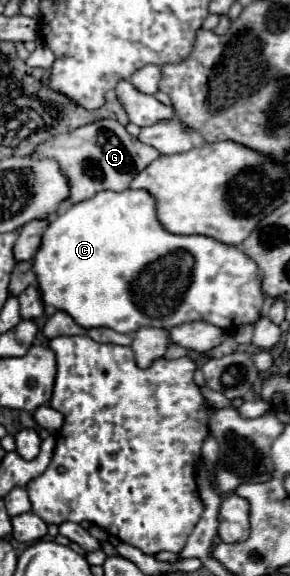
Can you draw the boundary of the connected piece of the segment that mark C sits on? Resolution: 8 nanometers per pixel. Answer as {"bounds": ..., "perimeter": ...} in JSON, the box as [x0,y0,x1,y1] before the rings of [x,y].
{"bounds":[32,189,264,333],"perimeter":[[[126,189],[122,193],[100,191],[92,199],[74,203],[56,215],[46,227],[42,243],[32,259],[42,303],[72,315],[84,327],[112,327],[118,333],[134,333],[150,325],[172,329],[188,321],[208,321],[222,329],[236,329],[258,319],[264,303],[258,267],[240,249],[202,235],[172,235],[154,217],[154,199],[146,191]]]}

